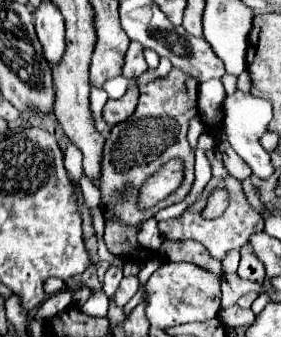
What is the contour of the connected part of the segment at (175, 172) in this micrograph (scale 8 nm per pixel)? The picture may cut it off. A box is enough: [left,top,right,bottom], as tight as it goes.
[138,158,184,208]

